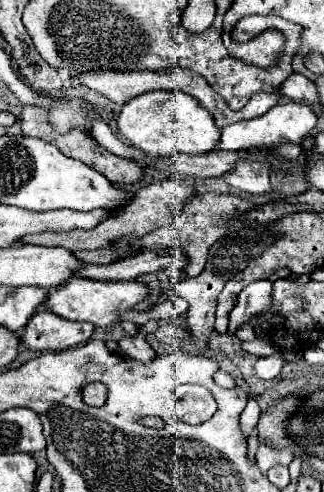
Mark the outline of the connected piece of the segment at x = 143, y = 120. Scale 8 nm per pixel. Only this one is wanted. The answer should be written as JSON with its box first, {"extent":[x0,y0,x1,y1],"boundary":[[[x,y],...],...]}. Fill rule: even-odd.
{"extent":[118,91,220,157],"boundary":[[[150,91],[142,93],[122,105],[118,115],[118,133],[136,149],[154,157],[168,157],[176,153],[204,155],[218,143],[220,129],[214,125],[212,115],[202,111],[200,103],[180,91]]]}

